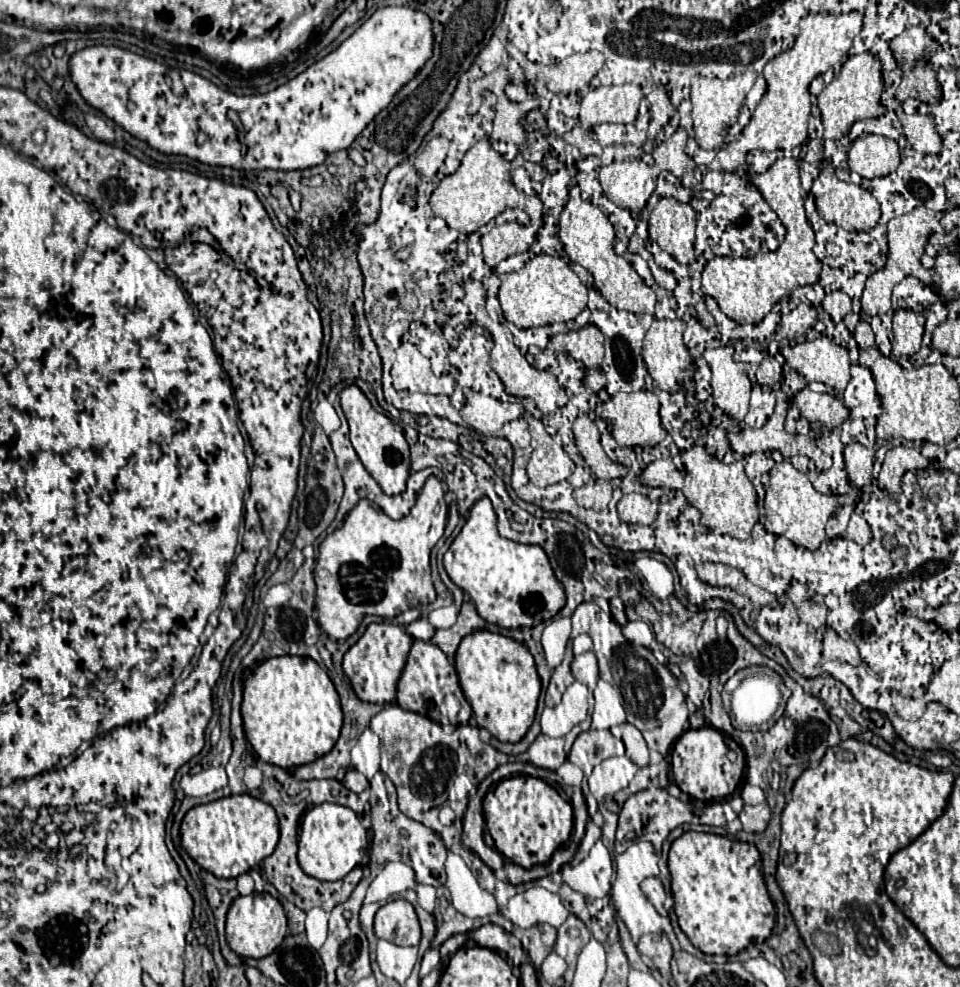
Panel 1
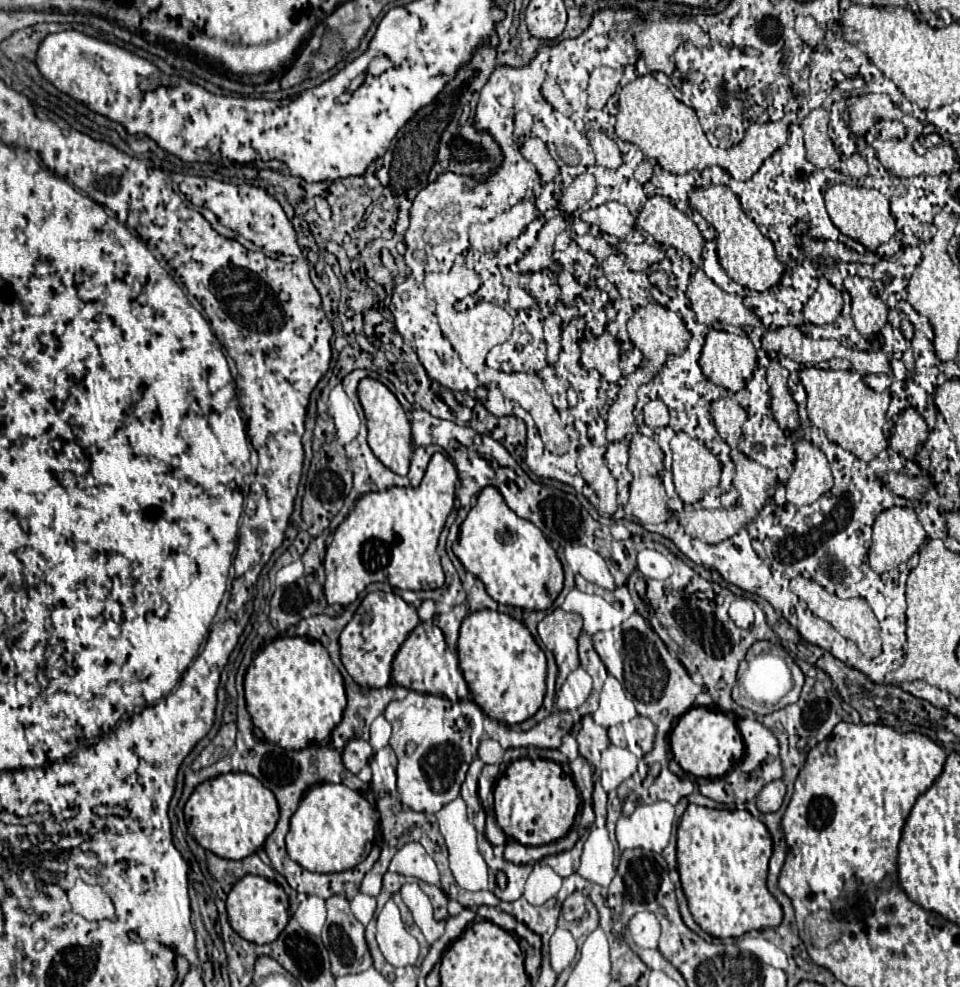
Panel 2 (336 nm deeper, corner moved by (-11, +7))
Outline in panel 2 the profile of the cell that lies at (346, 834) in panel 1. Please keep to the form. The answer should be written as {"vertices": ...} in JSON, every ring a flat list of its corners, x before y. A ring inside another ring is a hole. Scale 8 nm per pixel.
{"vertices":[[319,783,303,795,291,817,289,833,285,837,287,853,311,873,347,871,363,861,367,843,374,840,376,825,375,807,361,793,345,785]]}

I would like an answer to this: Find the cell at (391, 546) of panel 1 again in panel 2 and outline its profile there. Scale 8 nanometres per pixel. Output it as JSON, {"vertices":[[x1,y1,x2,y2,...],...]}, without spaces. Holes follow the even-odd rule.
{"vertices":[[435,453,429,461,429,467,425,471,425,477,419,487,407,489,407,487,391,487,385,491,371,491,363,495,353,511,347,515,347,519,335,529,333,541,327,547,325,555,325,597,329,605,349,605,357,599,357,595,375,581,387,581,393,587,399,589,437,589,445,583,445,575,441,569,441,561,437,555,437,539,443,531,445,519,453,509,455,503,455,483,457,483,457,469,451,463,449,457,443,453]]}

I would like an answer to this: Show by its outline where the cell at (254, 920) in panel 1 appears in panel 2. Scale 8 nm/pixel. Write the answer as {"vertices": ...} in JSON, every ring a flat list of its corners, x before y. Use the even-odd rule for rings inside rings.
{"vertices":[[247,875,239,879,227,895,227,917,231,927,247,941,271,943,287,927,289,921,289,901,281,885,259,875]]}

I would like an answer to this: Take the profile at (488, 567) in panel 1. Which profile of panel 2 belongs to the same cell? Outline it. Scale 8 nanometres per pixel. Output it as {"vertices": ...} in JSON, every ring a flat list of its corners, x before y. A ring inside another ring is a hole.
{"vertices":[[487,485,467,519,459,527,453,553,463,567,483,581,487,593,503,605,521,609,549,609,563,589,563,567,545,535,527,519,517,517,497,487]]}

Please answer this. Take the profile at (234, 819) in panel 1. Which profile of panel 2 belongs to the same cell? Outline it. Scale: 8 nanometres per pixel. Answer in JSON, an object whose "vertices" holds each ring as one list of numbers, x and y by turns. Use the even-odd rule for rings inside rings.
{"vertices":[[233,771,199,783,185,803,183,811,189,835,203,849,235,861,259,851,279,819,275,795,249,773]]}

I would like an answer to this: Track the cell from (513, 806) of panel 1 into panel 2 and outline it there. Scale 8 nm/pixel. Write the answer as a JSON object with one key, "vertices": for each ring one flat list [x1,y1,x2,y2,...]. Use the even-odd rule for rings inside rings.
{"vertices":[[517,759,507,765,495,785,497,823,505,835,523,845,545,845,561,839,571,829,579,807,573,779,559,763,547,759]]}

